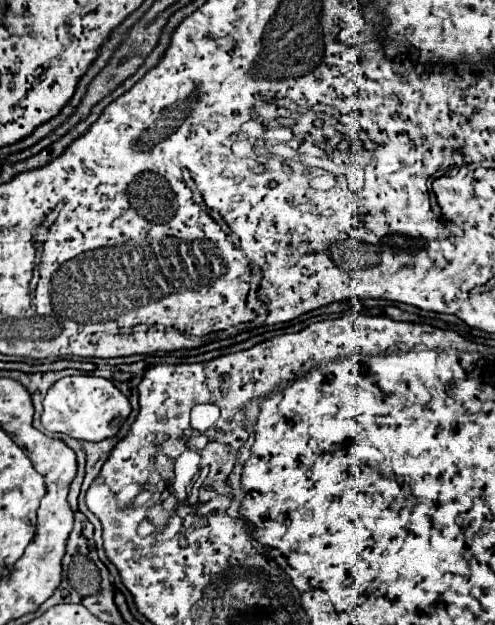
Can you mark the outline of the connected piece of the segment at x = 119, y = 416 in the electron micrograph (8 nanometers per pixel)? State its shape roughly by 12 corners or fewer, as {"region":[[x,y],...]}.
{"region":[[61,378],[43,400],[49,432],[115,436],[129,400],[109,380]]}

